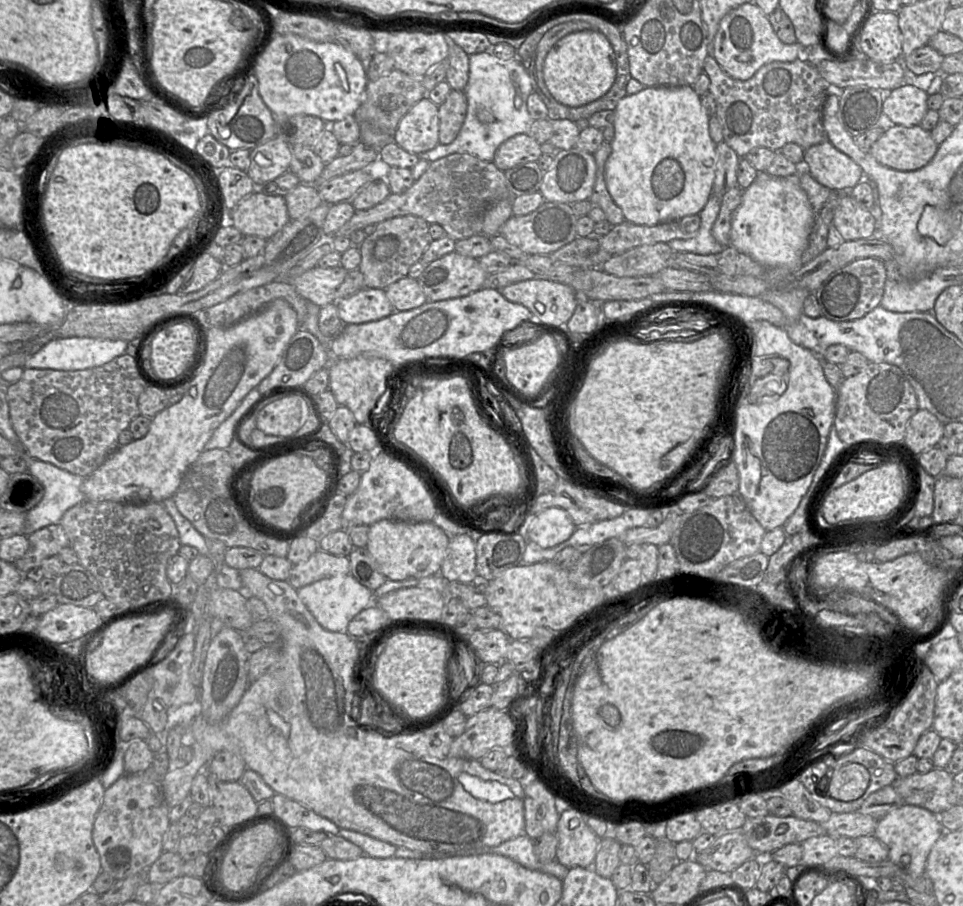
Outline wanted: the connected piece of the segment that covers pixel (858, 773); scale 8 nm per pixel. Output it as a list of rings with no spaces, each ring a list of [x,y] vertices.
[[[862,764],[836,766],[829,781],[829,794],[836,800],[851,802],[864,794],[869,783],[869,772]]]

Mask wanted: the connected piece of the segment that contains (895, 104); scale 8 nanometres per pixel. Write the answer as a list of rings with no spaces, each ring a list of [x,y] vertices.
[[[902,85],[884,93],[882,112],[896,125],[913,127],[920,125],[928,111],[926,91],[913,85]]]

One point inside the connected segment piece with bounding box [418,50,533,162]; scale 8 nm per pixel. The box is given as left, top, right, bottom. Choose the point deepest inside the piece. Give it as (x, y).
(501, 86)

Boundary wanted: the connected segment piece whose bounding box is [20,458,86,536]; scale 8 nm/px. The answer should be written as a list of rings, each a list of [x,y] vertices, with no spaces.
[[[28,458],[28,472],[41,483],[44,496],[34,508],[26,513],[24,532],[20,534],[28,536],[41,528],[60,523],[62,516],[68,509],[86,500],[82,492],[82,484],[86,477],[70,473],[35,458]]]

